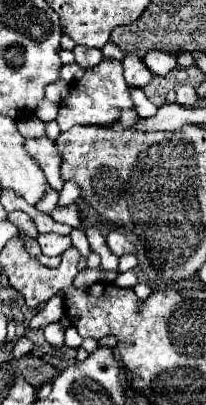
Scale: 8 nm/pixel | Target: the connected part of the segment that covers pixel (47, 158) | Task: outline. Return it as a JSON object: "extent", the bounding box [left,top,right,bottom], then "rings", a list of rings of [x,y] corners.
{"extent":[26,137,64,191],"rings":[[[48,137],[42,139],[30,139],[26,141],[26,151],[38,161],[40,169],[44,171],[48,183],[60,191],[64,185],[64,179],[60,177],[60,165],[62,165],[62,155],[58,155],[56,143]]]}

